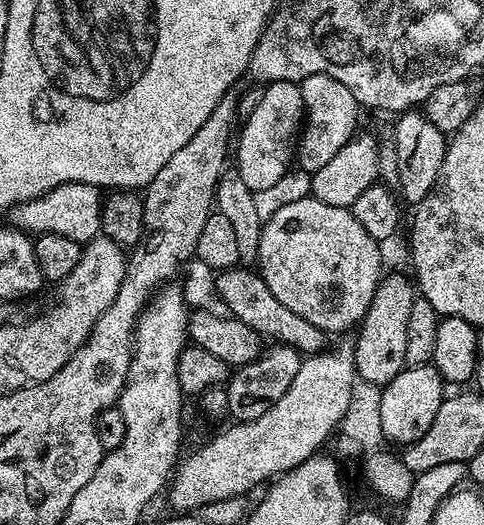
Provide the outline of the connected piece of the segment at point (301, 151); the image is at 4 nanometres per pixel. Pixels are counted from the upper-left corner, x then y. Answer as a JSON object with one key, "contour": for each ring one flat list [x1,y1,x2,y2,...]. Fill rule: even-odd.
{"contour":[[316,73,312,77,301,80,302,96,306,106,304,126,300,132,300,138,296,144,296,163,301,170,308,172,319,171,336,157,344,145,354,138,358,127,358,111,360,104,356,97,336,77,328,77,324,73]]}

